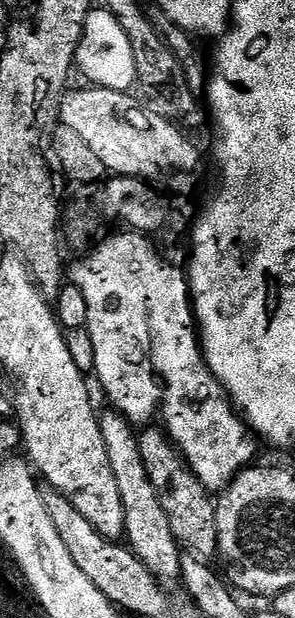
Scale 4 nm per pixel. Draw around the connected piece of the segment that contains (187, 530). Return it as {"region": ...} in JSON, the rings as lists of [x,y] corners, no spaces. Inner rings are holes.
{"region":[[[148,425],[139,434],[139,451],[141,460],[145,462],[145,472],[161,502],[161,508],[169,518],[169,528],[173,528],[175,539],[190,553],[204,560],[214,559],[219,549],[216,499],[204,488],[201,480],[197,480],[197,476],[183,458],[183,453],[168,438],[167,431],[158,425]]]}

